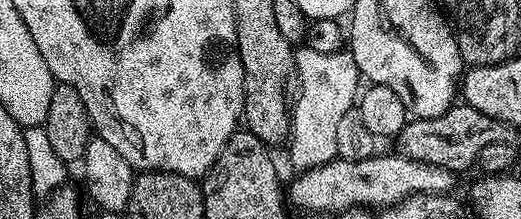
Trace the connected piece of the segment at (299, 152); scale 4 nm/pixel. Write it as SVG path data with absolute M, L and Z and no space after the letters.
M307 46L296 50L295 68L298 97L292 106L292 128L288 145L290 144L290 162L295 167L294 170L303 172L337 157L337 125L346 110L355 105L360 90L360 73L351 51L340 50L328 54L313 51Z

